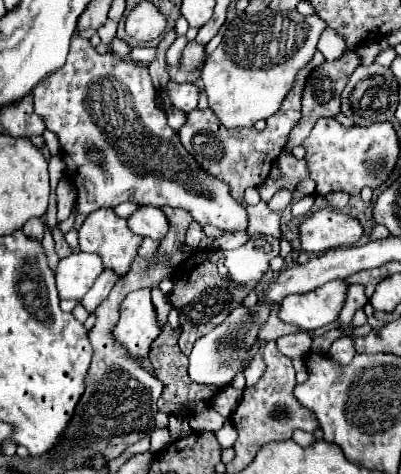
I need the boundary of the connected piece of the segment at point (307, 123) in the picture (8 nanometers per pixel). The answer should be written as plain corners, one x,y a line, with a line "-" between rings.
345,52
339,60
323,62
311,72
303,92
303,118
291,134
309,134
319,118
333,118
341,112
341,92
357,66
357,52

